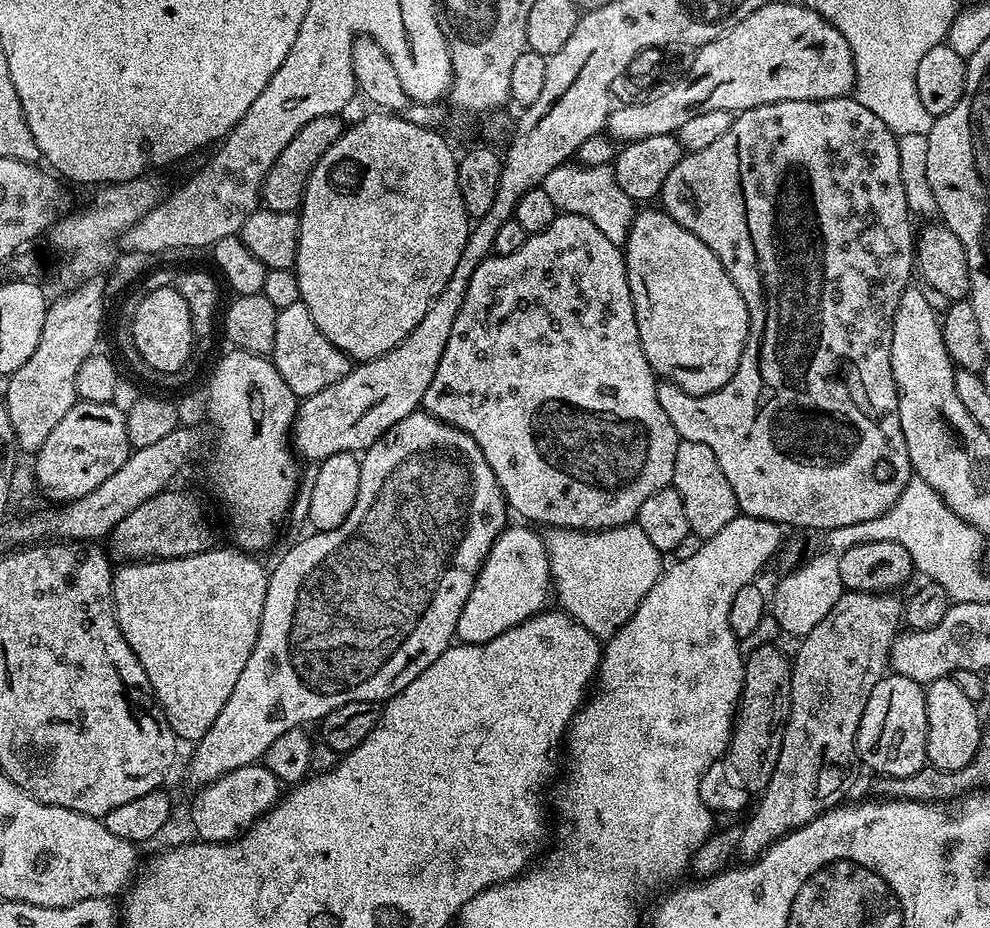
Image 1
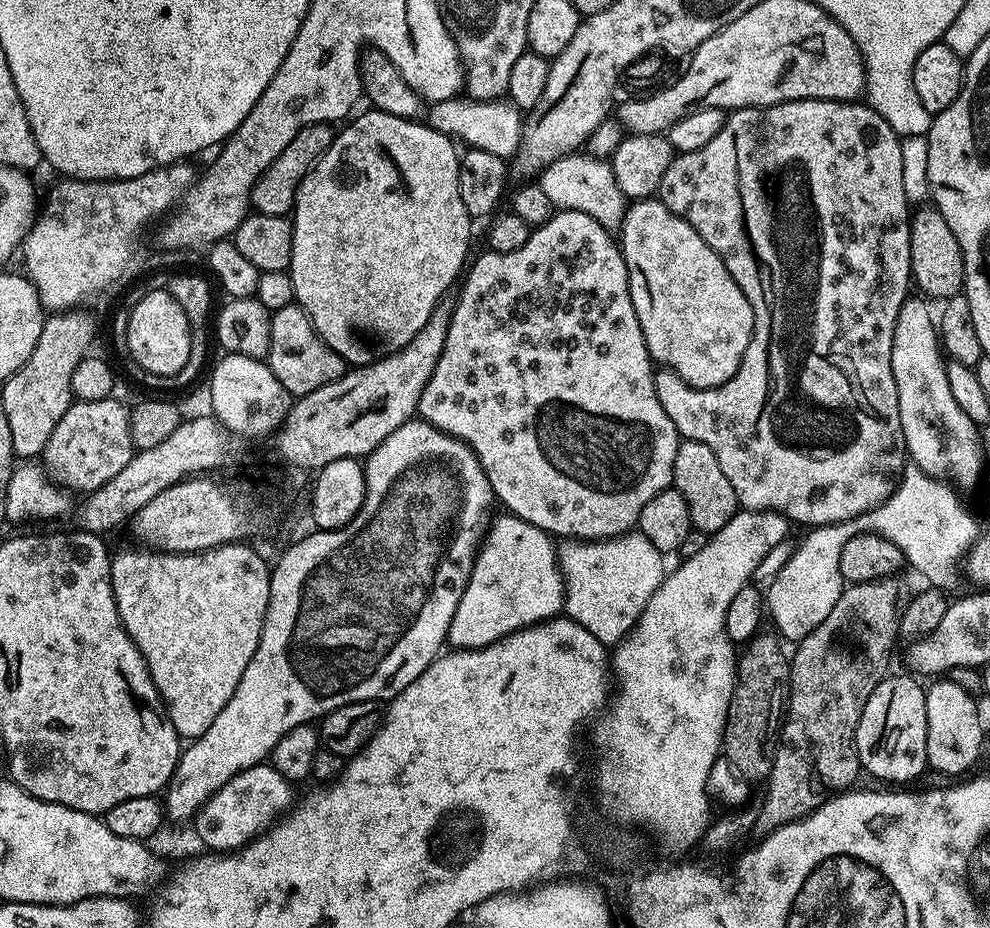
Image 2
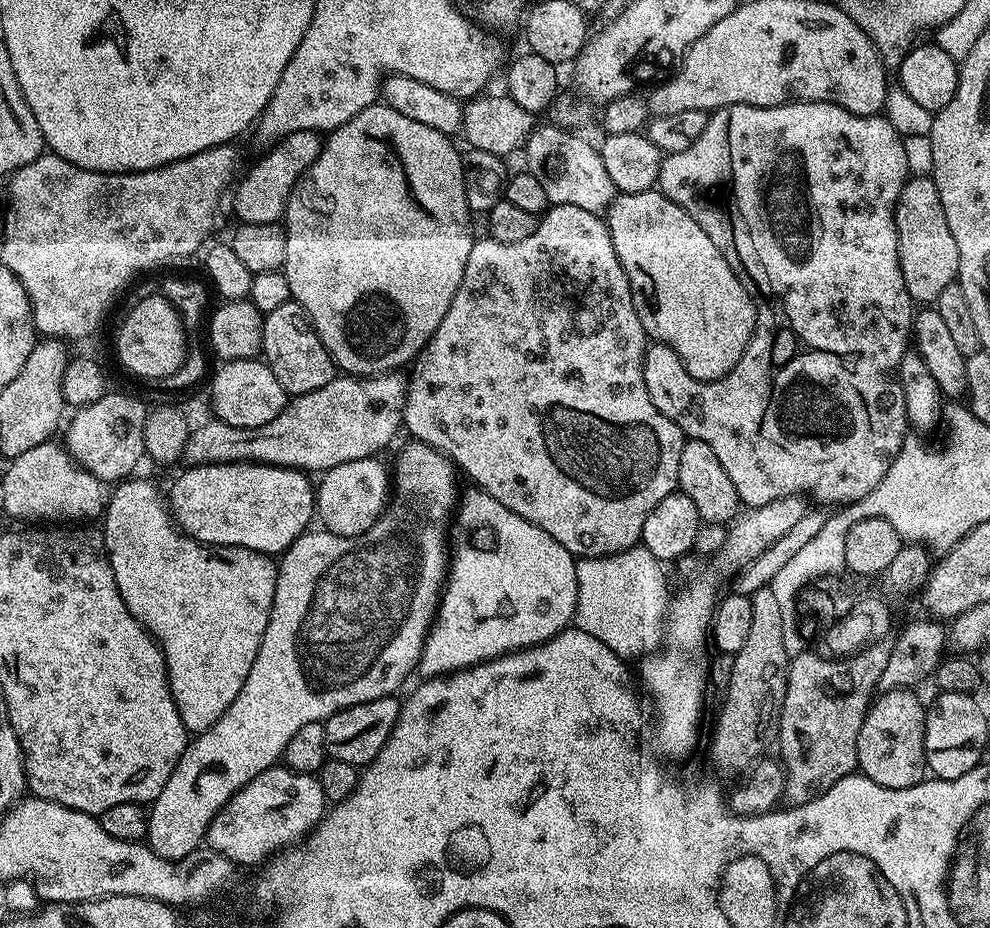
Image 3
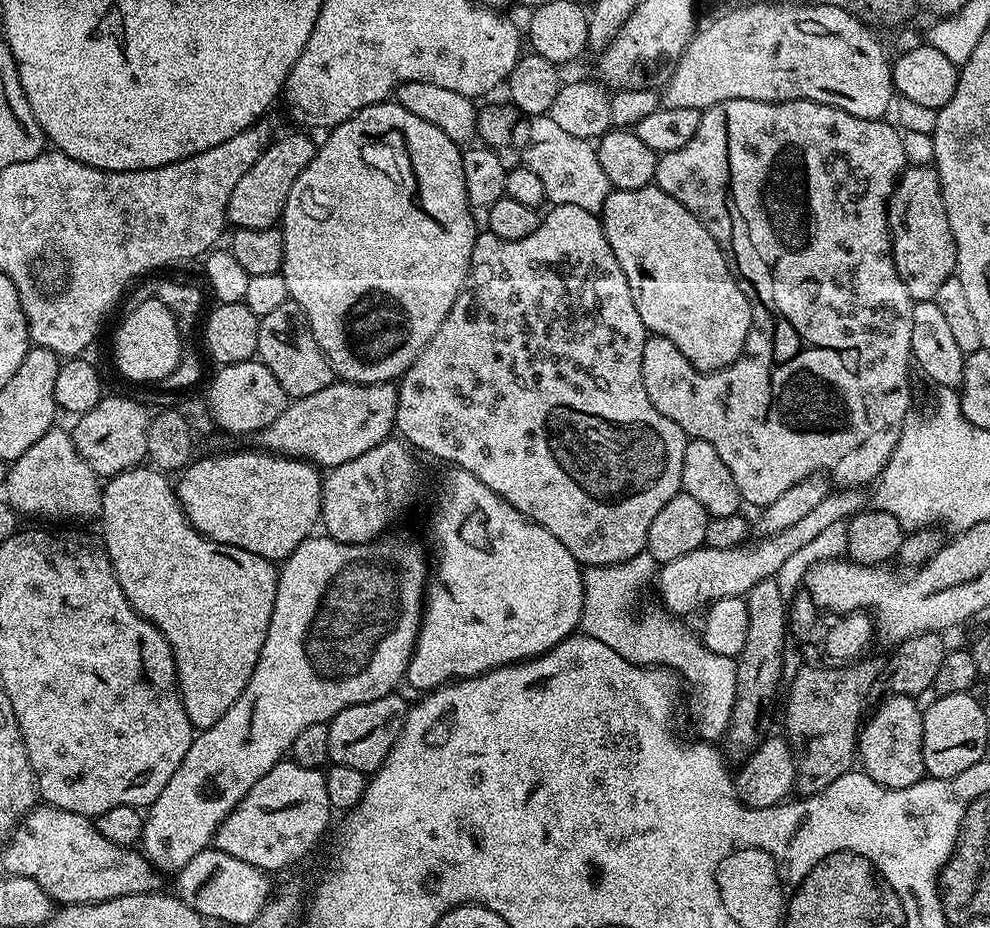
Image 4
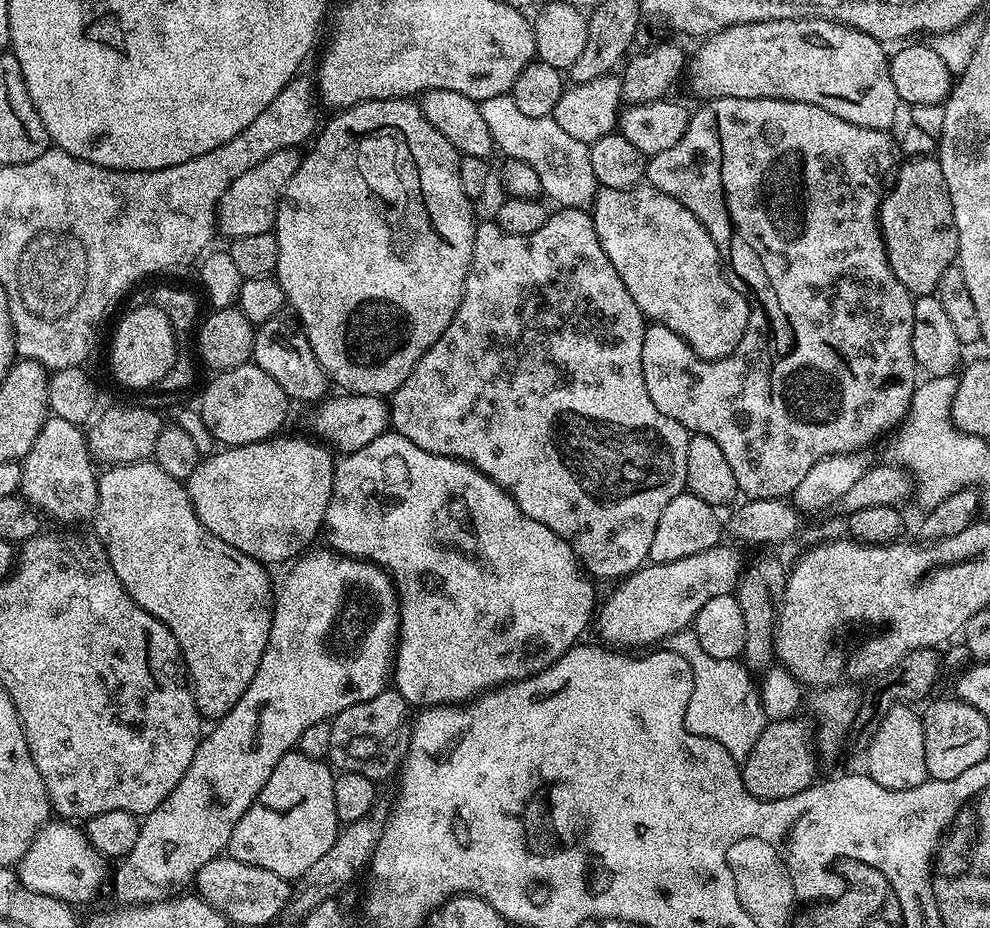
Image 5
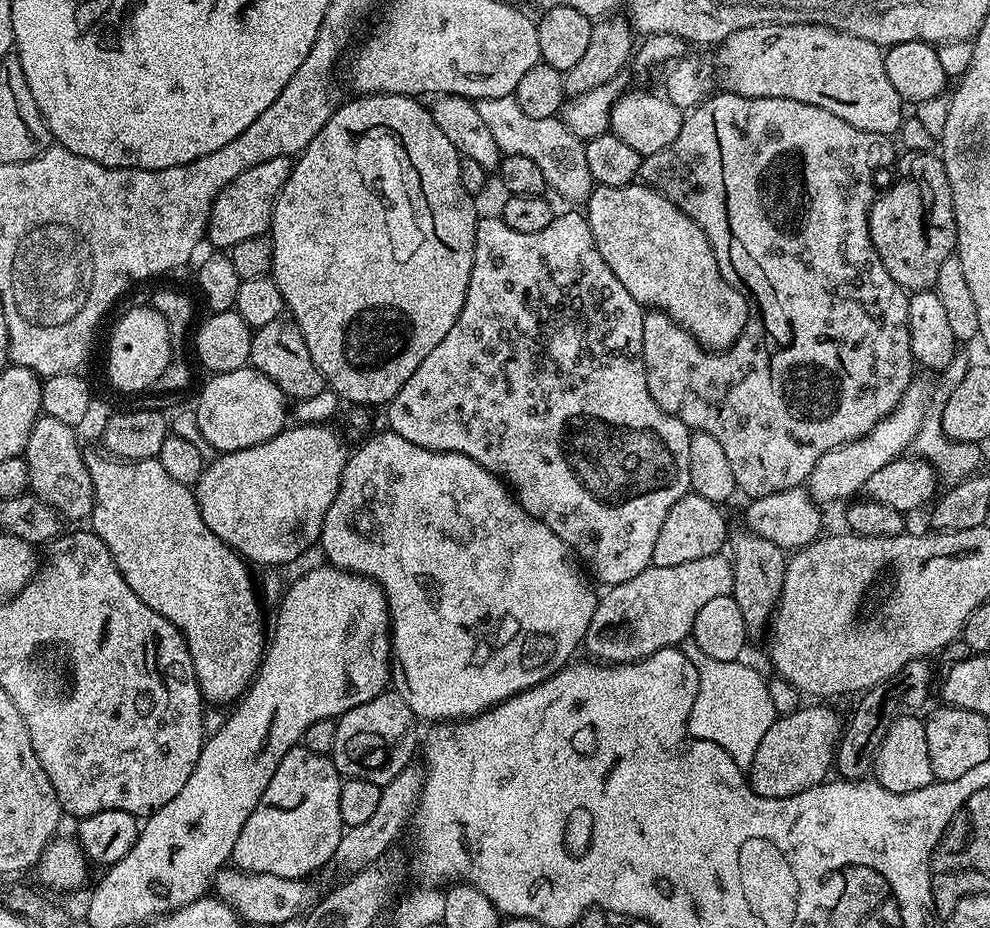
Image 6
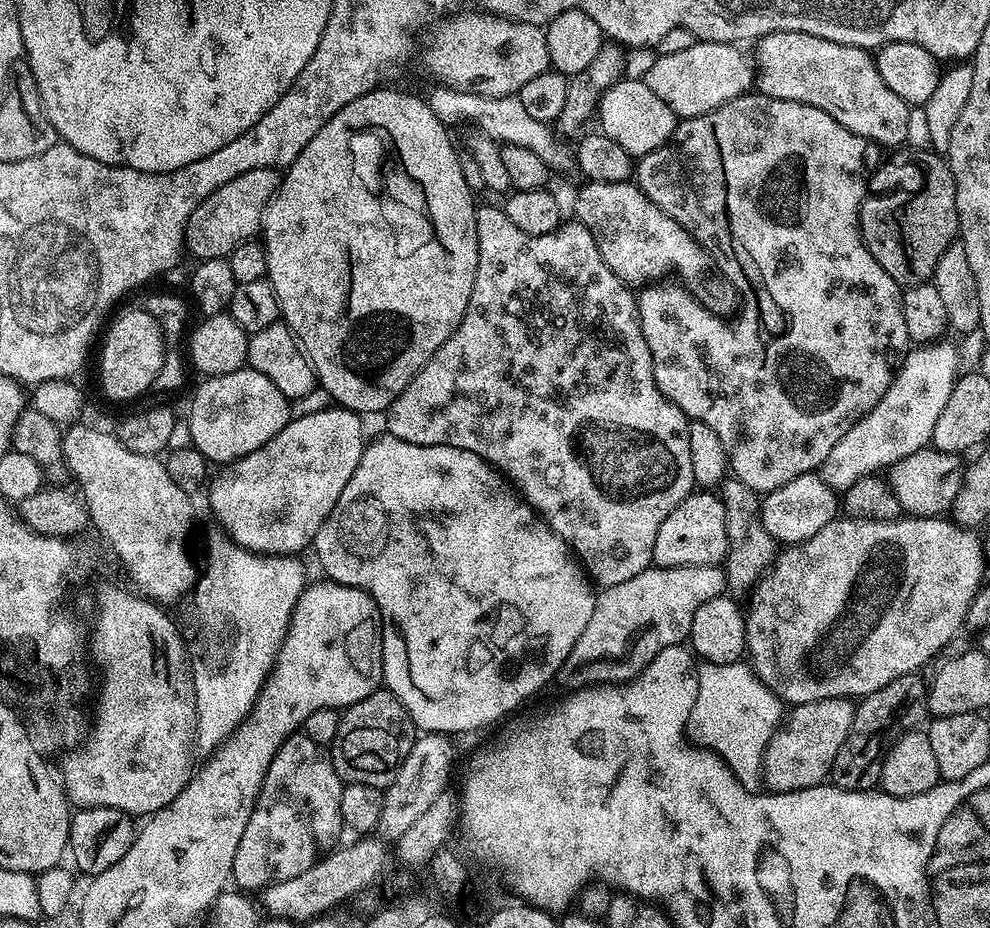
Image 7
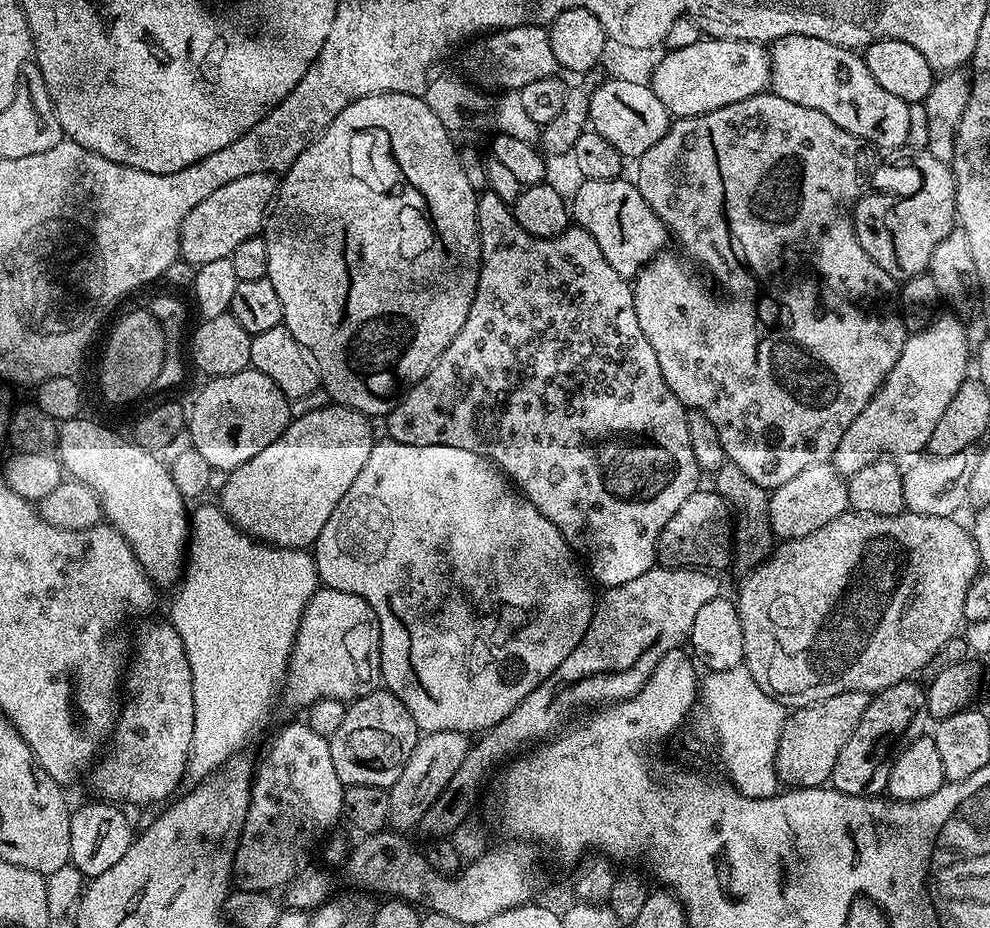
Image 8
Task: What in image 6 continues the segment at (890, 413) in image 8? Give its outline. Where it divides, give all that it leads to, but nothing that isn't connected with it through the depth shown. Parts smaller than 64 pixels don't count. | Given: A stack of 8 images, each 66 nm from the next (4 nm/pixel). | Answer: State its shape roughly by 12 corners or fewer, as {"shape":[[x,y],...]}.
{"shape":[[914,382],[866,435],[818,458],[806,481],[821,506],[855,497],[909,451],[927,386]]}

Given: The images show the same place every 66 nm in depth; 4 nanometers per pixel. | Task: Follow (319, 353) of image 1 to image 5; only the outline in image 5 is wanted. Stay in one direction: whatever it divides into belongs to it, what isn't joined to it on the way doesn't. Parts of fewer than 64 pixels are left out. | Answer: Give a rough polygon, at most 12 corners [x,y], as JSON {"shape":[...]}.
{"shape":[[295,315],[255,329],[252,360],[289,401],[323,401],[329,378]]}

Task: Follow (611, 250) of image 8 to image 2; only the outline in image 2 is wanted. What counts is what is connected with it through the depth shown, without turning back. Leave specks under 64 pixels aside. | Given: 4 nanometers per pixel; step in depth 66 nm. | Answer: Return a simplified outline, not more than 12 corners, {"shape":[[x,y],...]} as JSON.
{"shape":[[659,198],[618,243],[653,361],[691,388],[734,378],[754,310]]}

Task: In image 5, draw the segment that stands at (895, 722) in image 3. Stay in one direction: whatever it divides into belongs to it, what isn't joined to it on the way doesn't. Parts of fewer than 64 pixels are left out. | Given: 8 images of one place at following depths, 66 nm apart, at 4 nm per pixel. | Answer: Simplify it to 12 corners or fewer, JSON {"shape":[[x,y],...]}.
{"shape":[[899,704],[867,741],[866,775],[886,790],[929,779],[924,721]]}

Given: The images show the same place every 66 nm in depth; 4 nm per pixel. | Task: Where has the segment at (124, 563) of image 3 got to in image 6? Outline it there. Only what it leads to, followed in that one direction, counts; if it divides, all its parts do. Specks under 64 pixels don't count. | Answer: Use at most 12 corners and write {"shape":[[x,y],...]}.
{"shape":[[87,457],[91,531],[231,705],[266,651],[249,561],[159,459]]}

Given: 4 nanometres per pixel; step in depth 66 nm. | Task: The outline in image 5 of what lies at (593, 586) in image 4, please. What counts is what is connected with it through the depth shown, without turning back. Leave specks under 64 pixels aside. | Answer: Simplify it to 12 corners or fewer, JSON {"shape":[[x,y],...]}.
{"shape":[[695,632],[667,651],[694,679],[686,730],[743,760],[766,723],[751,673]]}

